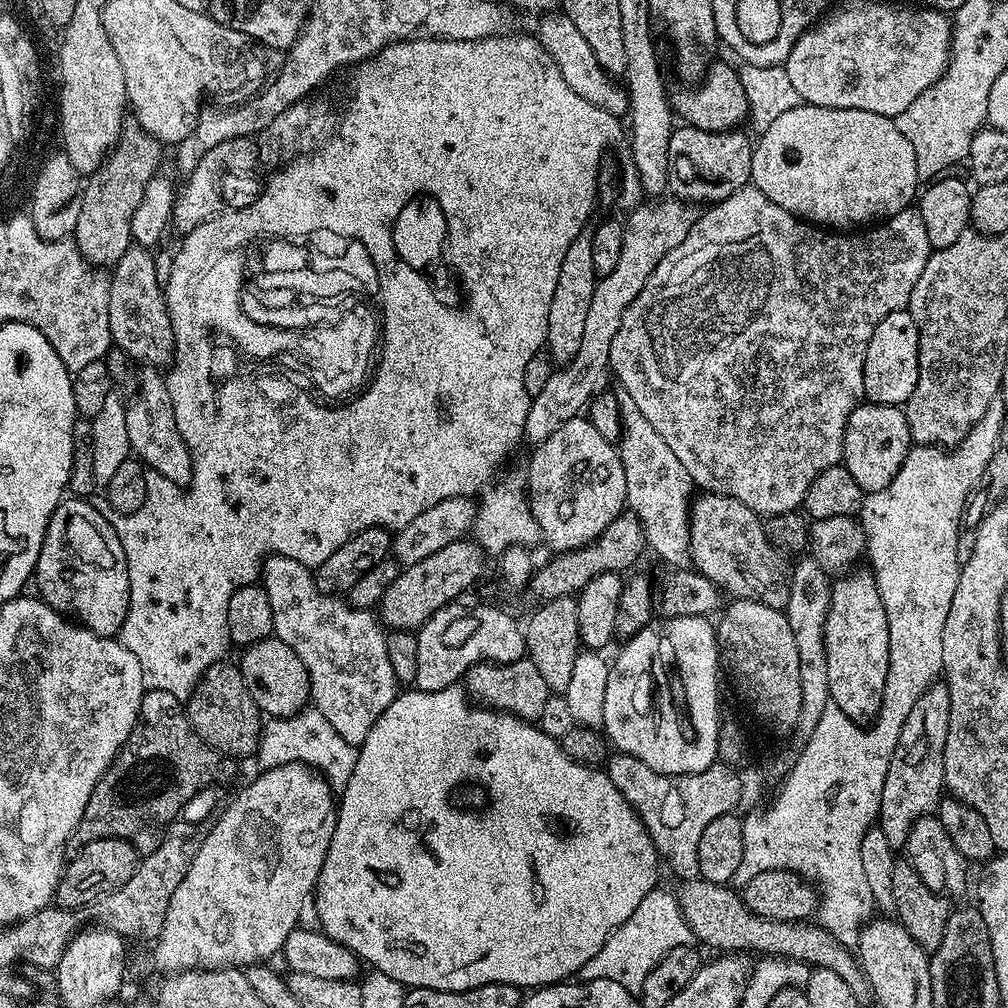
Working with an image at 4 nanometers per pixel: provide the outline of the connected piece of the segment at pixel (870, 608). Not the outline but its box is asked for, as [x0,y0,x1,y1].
[826,571,890,724]

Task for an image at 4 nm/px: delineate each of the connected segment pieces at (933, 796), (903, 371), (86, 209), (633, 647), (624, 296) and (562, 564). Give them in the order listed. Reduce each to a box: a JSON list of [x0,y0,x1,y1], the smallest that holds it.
[[878,682,948,850],[864,310,918,404],[74,119,162,270],[602,616,722,776],[524,198,697,445],[530,514,645,602]]

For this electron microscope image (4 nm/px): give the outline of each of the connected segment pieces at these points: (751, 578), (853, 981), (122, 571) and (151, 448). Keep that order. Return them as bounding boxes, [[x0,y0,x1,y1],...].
[[690,494,790,610],[674,880,874,1006],[35,498,128,637],[126,366,192,485]]

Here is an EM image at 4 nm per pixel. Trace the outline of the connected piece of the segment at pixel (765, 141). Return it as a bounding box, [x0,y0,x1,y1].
[751,102,918,230]

